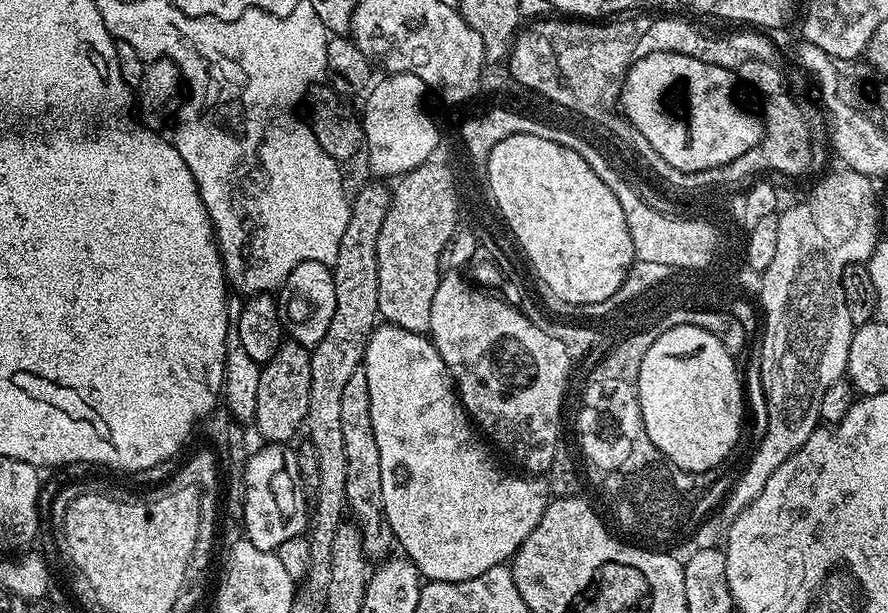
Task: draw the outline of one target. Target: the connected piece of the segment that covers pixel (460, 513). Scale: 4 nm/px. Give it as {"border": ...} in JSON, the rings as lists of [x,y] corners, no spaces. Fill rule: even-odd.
{"border":[[[387,322],[381,323],[372,331],[372,336],[368,340],[364,351],[362,371],[366,374],[366,382],[370,386],[370,422],[374,422],[374,438],[378,438],[378,458],[382,458],[382,502],[399,551],[416,563],[421,577],[428,582],[434,580],[462,582],[470,578],[478,578],[478,574],[490,570],[496,564],[504,564],[509,558],[515,556],[521,542],[538,524],[544,508],[548,505],[549,481],[544,478],[525,478],[523,475],[511,476],[492,461],[492,456],[488,453],[489,445],[478,435],[468,413],[464,411],[464,405],[460,402],[448,367],[442,362],[438,350],[432,345],[427,335],[404,330]]]}

